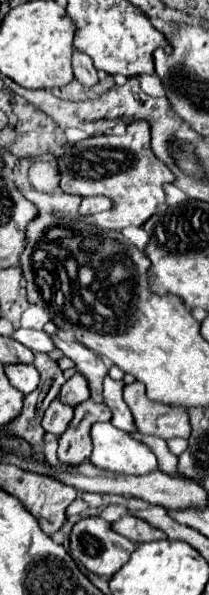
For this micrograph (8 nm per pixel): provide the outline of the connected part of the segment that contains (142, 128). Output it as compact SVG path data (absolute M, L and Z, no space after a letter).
M146 120L132 122L124 136L102 134L74 144L60 160L60 174L60 188L64 192L76 196L108 196L114 202L112 210L93 217L98 228L106 230L142 226L164 202L164 184L174 182L170 168L150 148L150 124Z

